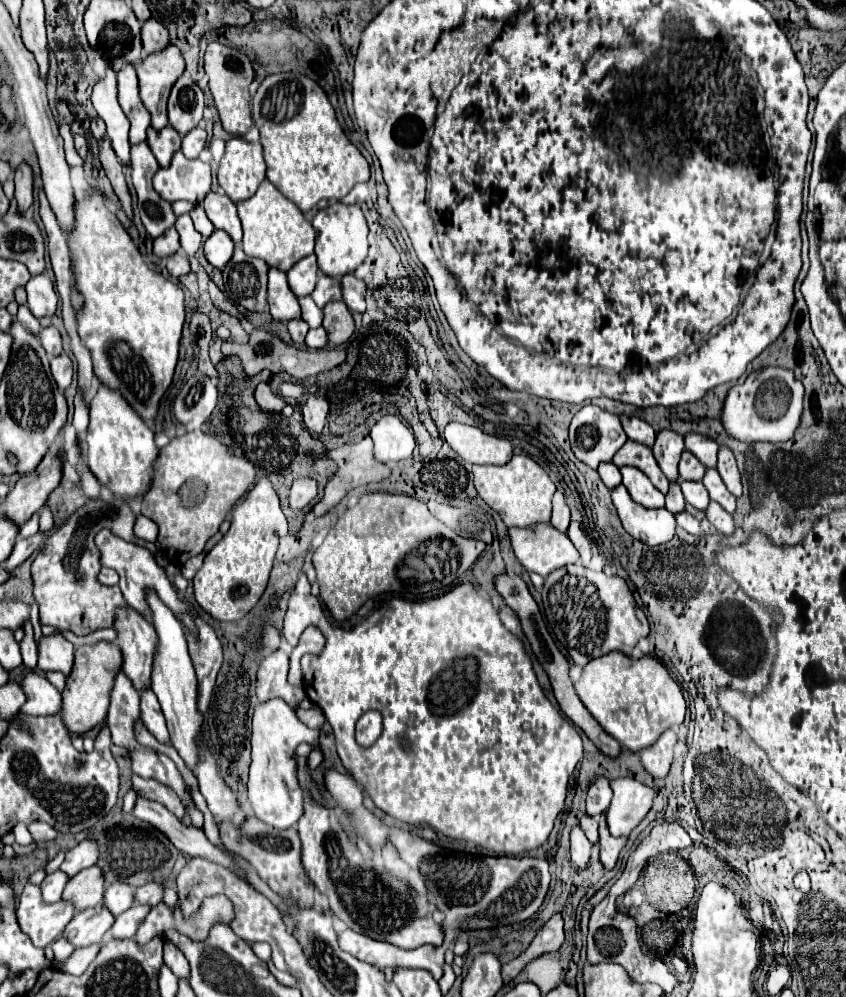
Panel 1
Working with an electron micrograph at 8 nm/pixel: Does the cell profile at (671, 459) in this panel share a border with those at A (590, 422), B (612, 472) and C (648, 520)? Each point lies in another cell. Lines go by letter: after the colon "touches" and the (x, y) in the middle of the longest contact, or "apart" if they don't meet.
A: apart
B: apart
C: apart

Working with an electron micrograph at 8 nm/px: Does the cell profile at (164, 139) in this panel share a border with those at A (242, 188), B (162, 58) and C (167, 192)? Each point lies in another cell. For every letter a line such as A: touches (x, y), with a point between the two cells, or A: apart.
A: apart
B: touches (159, 129)
C: touches (171, 160)

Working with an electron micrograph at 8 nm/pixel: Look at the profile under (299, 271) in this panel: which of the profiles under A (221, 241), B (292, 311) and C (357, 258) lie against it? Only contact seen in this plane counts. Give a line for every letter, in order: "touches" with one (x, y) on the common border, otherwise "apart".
A: apart
B: touches (289, 286)
C: touches (316, 262)

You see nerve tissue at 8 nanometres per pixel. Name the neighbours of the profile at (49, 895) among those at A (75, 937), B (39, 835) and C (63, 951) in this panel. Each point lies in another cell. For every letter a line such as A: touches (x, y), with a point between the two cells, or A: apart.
A: apart
B: apart
C: apart

